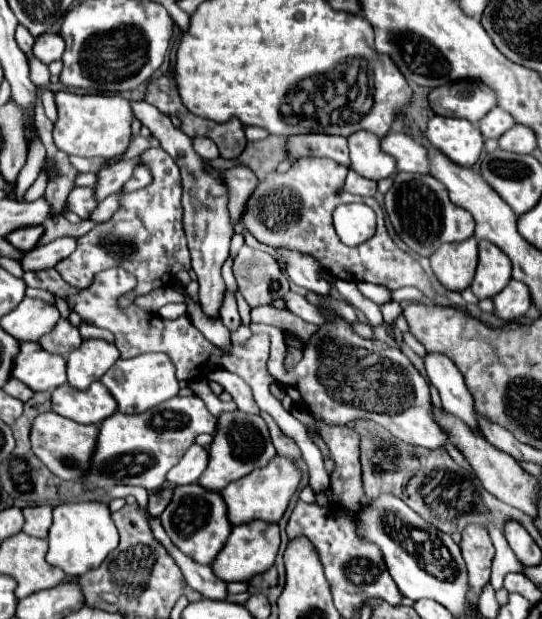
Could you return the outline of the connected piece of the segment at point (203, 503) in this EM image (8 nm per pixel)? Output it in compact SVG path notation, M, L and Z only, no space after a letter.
M198 483L192 485L178 485L174 487L174 497L172 503L166 507L164 515L160 515L162 527L172 539L172 543L190 559L202 565L210 565L214 557L220 553L224 547L232 525L228 523L228 513L226 513L226 503L220 493L208 491L200 487Z

